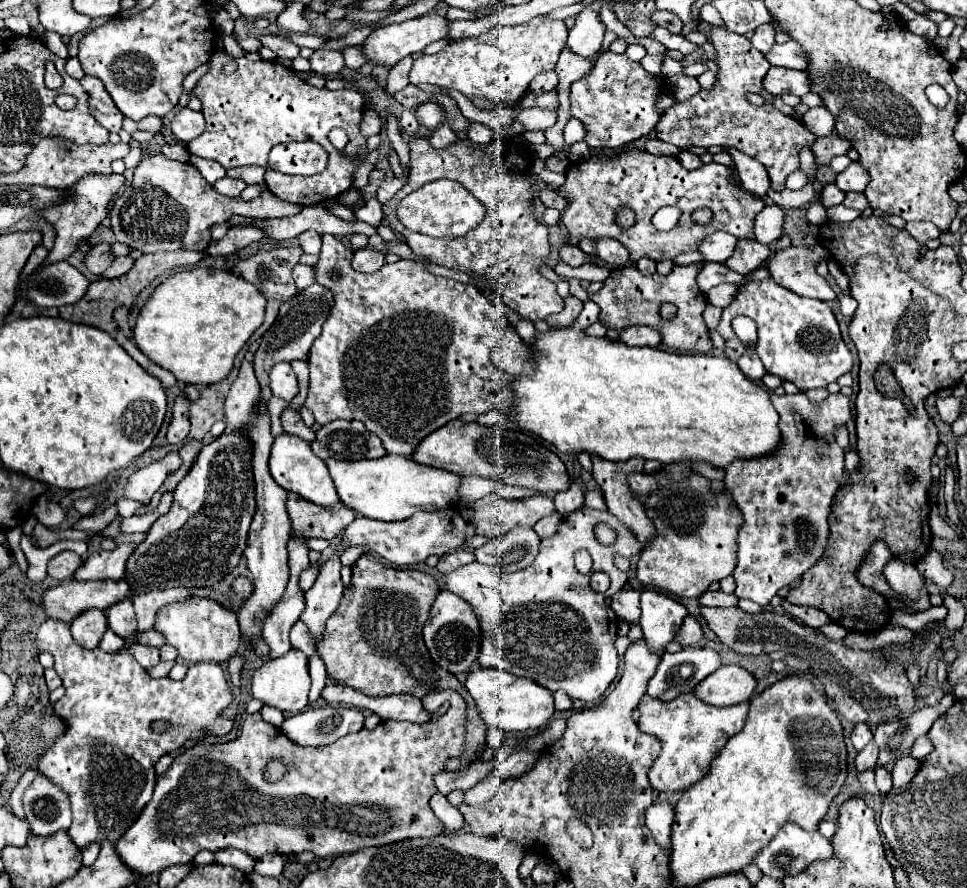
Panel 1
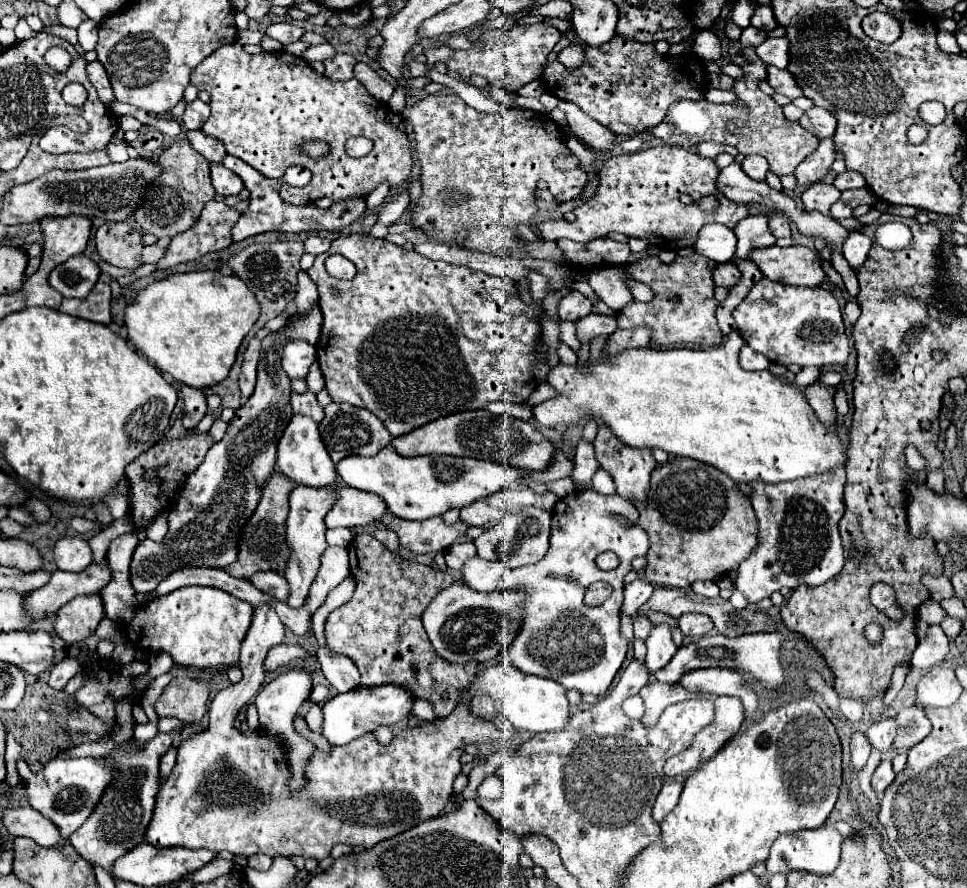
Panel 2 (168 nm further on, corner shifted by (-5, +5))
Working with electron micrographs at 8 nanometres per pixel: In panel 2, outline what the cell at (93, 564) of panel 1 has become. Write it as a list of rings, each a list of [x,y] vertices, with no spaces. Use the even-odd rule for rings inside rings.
[[[91,564],[83,572],[53,572],[53,578],[43,588],[31,592],[25,598],[25,612],[33,622],[53,616],[63,604],[81,594],[99,594],[103,586],[111,580],[107,564]]]

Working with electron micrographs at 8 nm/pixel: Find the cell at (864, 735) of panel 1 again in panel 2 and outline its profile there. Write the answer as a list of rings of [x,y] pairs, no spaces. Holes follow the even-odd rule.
[[[857,732],[857,734],[851,738],[851,764],[853,764],[853,768],[855,768],[857,772],[867,764],[869,752],[871,752],[871,744],[869,744],[867,736],[861,734],[861,732]]]

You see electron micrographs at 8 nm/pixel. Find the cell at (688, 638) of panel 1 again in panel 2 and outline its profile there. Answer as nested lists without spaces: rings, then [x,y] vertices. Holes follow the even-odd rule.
[[[683,614],[679,618],[679,628],[685,636],[701,638],[713,628],[713,622],[709,616],[703,616],[703,614]]]

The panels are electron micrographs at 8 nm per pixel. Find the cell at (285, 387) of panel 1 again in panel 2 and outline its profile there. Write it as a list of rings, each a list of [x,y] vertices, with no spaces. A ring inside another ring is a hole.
[[[287,340],[283,346],[283,370],[291,378],[305,378],[309,366],[317,360],[317,350],[305,340]]]

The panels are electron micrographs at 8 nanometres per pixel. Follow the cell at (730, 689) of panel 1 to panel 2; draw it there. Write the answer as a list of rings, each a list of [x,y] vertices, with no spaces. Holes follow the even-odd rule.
[[[705,668],[687,672],[681,676],[679,684],[687,688],[689,692],[719,692],[725,696],[737,696],[743,702],[743,708],[747,712],[747,720],[753,722],[753,716],[757,712],[757,696],[755,692],[745,684],[743,676],[739,672],[727,670],[727,668]]]

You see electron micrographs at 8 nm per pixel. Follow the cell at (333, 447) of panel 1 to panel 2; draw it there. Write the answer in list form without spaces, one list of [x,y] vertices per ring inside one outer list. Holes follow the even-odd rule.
[[[331,402],[325,406],[325,418],[319,424],[321,438],[327,446],[327,452],[331,460],[337,464],[339,460],[351,456],[351,454],[361,454],[361,456],[375,456],[381,448],[385,448],[391,442],[391,434],[385,430],[385,426],[375,418],[369,410],[365,408],[355,408],[351,404],[335,404]]]

